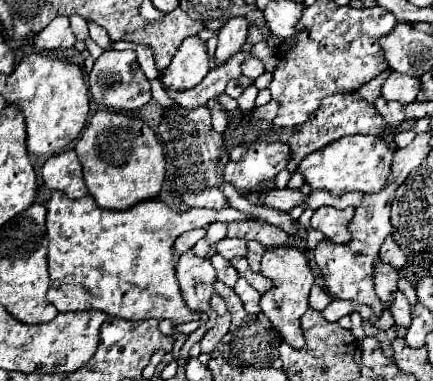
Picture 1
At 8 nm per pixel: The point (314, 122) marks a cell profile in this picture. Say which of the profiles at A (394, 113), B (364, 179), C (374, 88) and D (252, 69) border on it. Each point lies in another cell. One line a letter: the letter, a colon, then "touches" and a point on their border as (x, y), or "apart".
A: touches (380, 115)
B: touches (337, 139)
C: touches (362, 98)
D: apart

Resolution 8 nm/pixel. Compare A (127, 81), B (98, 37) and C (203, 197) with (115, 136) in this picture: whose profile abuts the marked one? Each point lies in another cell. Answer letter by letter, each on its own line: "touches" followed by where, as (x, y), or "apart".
A: touches (114, 110)
B: apart
C: touches (163, 152)

